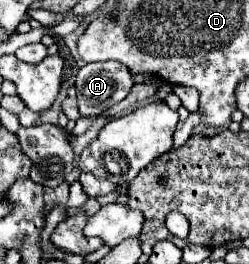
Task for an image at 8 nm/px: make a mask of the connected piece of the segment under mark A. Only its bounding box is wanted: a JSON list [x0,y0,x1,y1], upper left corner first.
[77,63,133,117]

